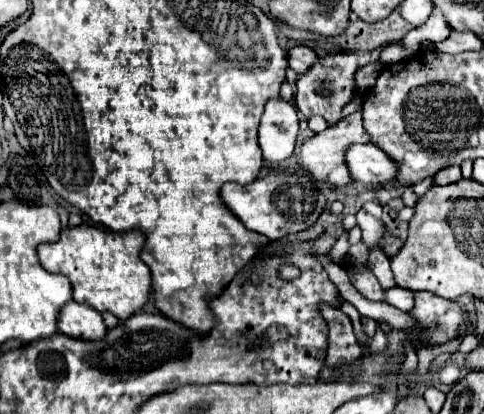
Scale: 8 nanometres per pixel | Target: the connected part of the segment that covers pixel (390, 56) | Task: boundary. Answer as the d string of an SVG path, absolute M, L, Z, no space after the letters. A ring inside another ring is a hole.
M402 43L388 45L381 52L380 60L386 64L395 64L403 60L403 48Z

